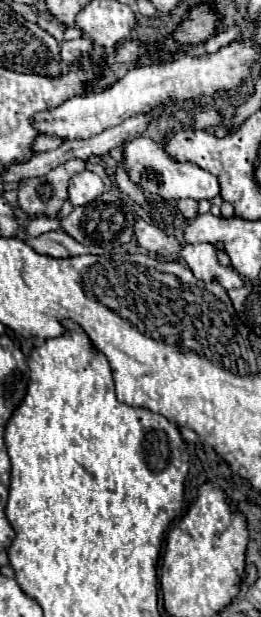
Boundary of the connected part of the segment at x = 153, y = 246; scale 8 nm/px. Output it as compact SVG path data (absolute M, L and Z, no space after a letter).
M143 219L135 221L135 239L137 243L147 249L149 253L153 255L159 255L159 257L165 257L169 255L171 251L171 261L177 261L179 259L179 251L181 251L181 243L177 241L177 237L169 237L165 231L161 231L159 227L155 225L149 225L145 223Z

